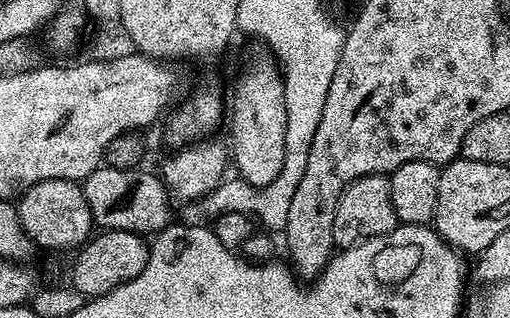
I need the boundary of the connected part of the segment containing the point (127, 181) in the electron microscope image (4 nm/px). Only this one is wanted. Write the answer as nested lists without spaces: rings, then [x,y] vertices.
[[[103,164],[86,177],[81,186],[94,224],[99,230],[119,229],[143,235],[157,235],[175,220],[175,206],[169,189],[162,184],[162,178],[157,172],[149,173],[146,167],[117,169]]]

